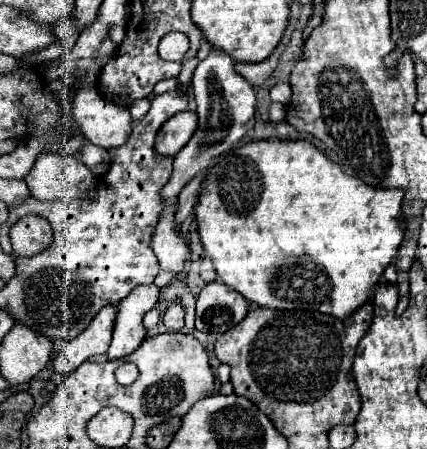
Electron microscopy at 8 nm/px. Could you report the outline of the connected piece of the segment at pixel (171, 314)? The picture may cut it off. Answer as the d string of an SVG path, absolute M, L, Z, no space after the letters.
M179 302L173 304L173 306L165 312L165 316L163 316L163 324L165 324L165 328L167 328L169 332L179 332L179 330L183 328L183 316L185 316L183 306L181 306Z

